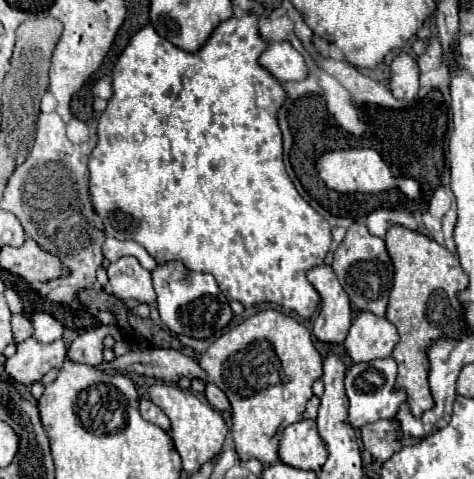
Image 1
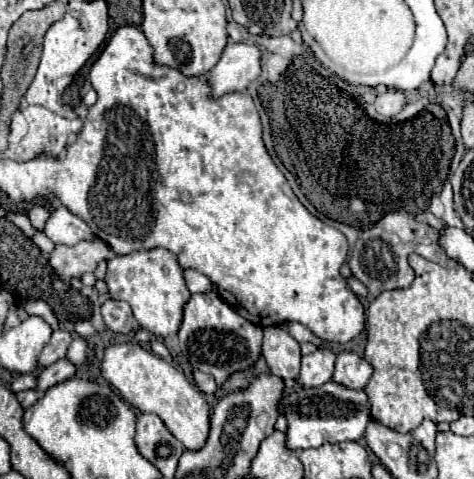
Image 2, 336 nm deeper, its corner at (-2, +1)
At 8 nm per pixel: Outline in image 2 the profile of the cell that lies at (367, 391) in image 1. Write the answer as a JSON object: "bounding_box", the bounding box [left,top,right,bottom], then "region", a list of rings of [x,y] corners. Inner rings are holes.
{"bounding_box":[279,381,371,451],"region":[[[329,381],[313,389],[293,389],[283,395],[279,411],[287,419],[287,449],[303,451],[309,447],[319,447],[323,443],[341,443],[341,441],[359,441],[365,433],[367,423],[371,421],[367,395],[365,391],[347,389],[335,381]]]}

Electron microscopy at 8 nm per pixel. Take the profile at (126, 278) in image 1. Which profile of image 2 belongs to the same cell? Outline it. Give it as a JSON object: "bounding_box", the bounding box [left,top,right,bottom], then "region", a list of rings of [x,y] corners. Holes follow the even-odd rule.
{"bounding_box":[105,249,191,339],"region":[[[149,249],[115,257],[109,261],[105,283],[111,299],[121,299],[131,305],[139,327],[163,339],[177,335],[183,321],[183,307],[187,305],[191,293],[185,285],[183,267],[179,265],[175,253],[167,249]]]}

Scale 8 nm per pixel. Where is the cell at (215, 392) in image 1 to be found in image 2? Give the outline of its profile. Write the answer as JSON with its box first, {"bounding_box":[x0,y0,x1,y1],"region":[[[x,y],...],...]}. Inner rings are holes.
{"bounding_box":[193,369,217,395],"region":[[[195,369],[195,371],[193,371],[193,379],[195,379],[195,385],[197,385],[205,395],[213,395],[213,393],[215,393],[217,385],[215,385],[215,379],[213,379],[211,375],[201,373],[199,369]]]}

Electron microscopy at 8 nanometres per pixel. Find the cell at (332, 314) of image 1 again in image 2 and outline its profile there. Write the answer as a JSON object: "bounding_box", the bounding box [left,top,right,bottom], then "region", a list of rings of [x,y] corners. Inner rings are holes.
{"bounding_box":[297,349,335,387],"region":[[[321,349],[309,355],[303,355],[301,361],[301,373],[297,377],[297,383],[301,387],[319,387],[333,377],[333,365],[335,365],[335,353],[331,349]]]}

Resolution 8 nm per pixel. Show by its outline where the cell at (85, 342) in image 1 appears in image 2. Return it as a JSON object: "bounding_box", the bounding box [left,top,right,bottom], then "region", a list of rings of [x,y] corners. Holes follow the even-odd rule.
{"bounding_box":[35,359,75,391],"region":[[[61,359],[61,361],[57,361],[57,363],[49,365],[49,367],[43,367],[39,371],[35,389],[37,391],[47,391],[49,387],[53,387],[53,385],[57,385],[57,383],[61,383],[61,381],[73,377],[73,375],[75,375],[75,365],[65,361],[65,359]]]}

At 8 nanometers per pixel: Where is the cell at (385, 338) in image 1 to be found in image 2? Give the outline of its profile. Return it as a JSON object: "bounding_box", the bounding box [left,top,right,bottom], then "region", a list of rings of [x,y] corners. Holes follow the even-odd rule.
{"bounding_box":[333,351,373,389],"region":[[[345,351],[337,355],[333,381],[349,389],[365,389],[367,381],[371,379],[371,373],[373,369],[363,357],[353,351]]]}

